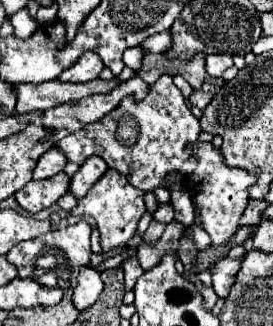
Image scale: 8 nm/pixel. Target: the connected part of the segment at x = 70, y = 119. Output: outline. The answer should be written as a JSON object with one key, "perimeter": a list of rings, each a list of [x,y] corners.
{"perimeter":[[[133,76],[131,80],[123,82],[123,86],[117,86],[109,94],[95,94],[89,98],[83,98],[73,104],[63,104],[55,106],[51,110],[43,112],[43,126],[49,130],[51,140],[59,142],[65,136],[81,130],[85,124],[97,122],[103,116],[107,116],[117,104],[125,98],[135,94],[137,100],[143,100],[147,94],[149,84],[143,82],[139,76]]]}

